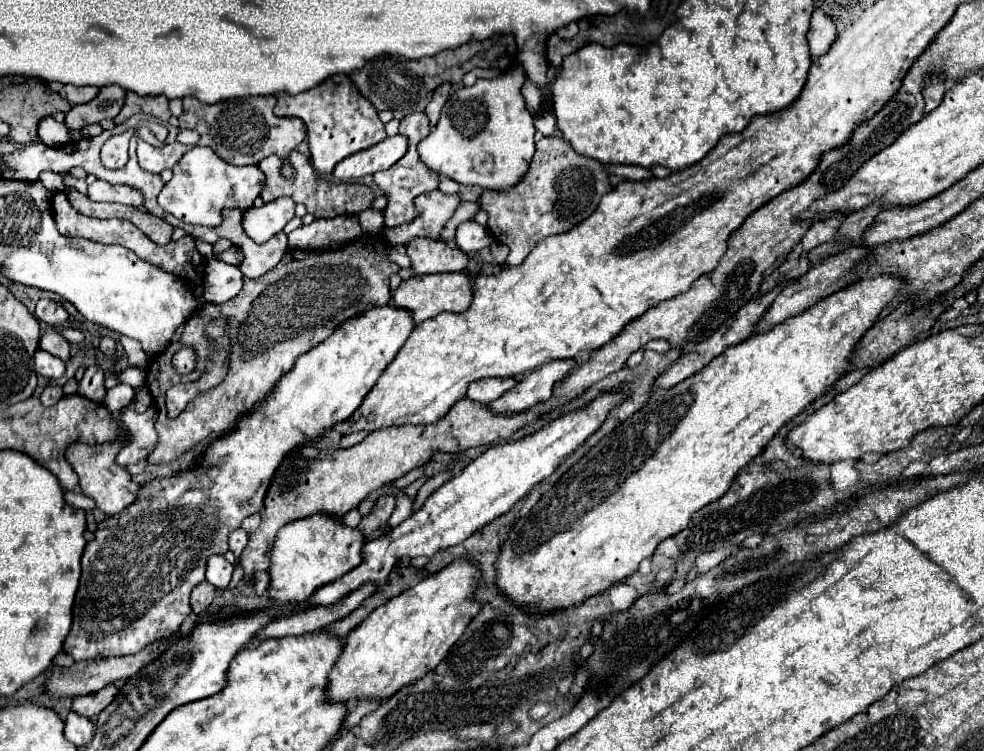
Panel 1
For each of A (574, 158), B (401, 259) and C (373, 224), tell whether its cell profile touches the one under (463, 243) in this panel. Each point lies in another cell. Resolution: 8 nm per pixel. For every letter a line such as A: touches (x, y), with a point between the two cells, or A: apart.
A: touches (491, 233)
B: apart
C: apart

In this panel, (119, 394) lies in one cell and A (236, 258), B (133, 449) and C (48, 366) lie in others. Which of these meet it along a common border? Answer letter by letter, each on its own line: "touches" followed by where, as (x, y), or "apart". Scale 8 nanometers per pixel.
A: apart
B: touches (122, 408)
C: apart

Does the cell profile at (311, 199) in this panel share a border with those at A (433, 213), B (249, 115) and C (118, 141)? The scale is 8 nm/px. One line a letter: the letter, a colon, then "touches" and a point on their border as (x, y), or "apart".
A: apart
B: touches (281, 164)
C: apart

